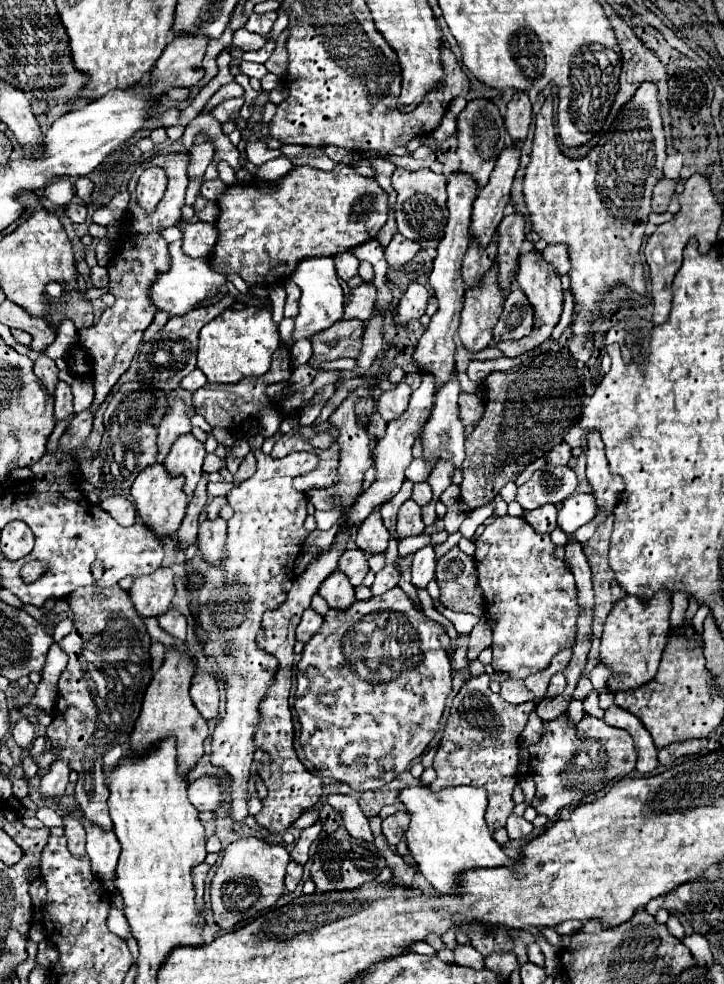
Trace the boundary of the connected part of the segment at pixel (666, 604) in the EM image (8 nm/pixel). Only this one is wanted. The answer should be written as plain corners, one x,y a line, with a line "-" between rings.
665,591
657,593
647,603
627,595
611,609
601,637
601,663
611,669
611,677
607,679
607,689
611,693
621,689
637,689
657,675
657,667
669,637
669,613
671,599

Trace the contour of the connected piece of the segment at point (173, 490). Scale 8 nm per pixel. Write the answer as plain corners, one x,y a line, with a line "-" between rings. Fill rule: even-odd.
155,463
139,473
139,477
135,479
135,483
131,487
131,497
135,499
139,521
147,529
151,529
157,537
171,537
177,533
177,529
185,517
187,503
189,503
187,495
183,493
183,477
171,477
163,469
163,465

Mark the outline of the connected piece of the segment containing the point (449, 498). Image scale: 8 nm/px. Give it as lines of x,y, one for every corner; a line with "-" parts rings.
449,485
449,487
439,495
439,501
443,501
447,507
451,507
457,499
459,499
459,487
457,487
457,485

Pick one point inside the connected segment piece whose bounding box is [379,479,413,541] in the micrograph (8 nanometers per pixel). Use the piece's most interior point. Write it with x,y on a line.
388,510

